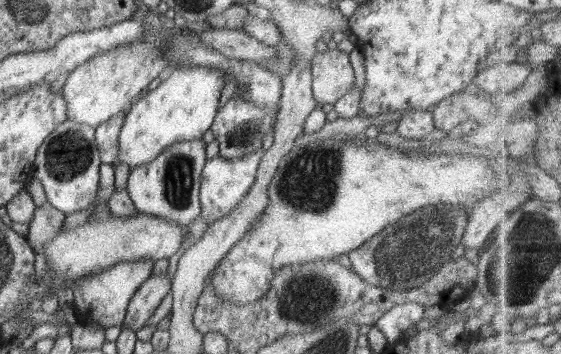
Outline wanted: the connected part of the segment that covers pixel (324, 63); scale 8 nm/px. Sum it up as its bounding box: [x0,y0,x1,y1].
[309,48,355,106]

